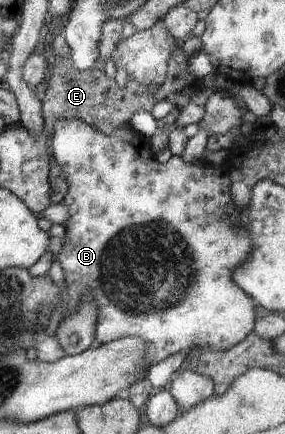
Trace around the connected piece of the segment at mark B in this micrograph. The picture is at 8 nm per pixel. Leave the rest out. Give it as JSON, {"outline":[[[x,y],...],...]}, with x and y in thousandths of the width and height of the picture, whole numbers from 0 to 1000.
{"outline":[[[232,272],[225,279],[200,279],[186,288],[172,323],[175,355],[189,357],[189,366],[196,366],[204,380],[214,380],[232,406],[239,445],[218,468],[232,470],[246,488],[246,502],[221,516],[232,528],[228,562],[193,588],[221,620],[228,652],[235,654],[232,671],[242,675],[228,728],[270,705],[281,682],[295,673],[316,673],[344,705],[333,779],[354,793],[375,793],[421,779],[502,776],[516,786],[516,829],[530,841],[551,839],[582,823],[660,816],[688,797],[719,804],[719,809],[730,809],[730,804],[804,806],[891,763],[898,744],[891,705],[902,698],[874,680],[863,680],[856,668],[842,666],[818,645],[818,629],[860,606],[888,578],[888,560],[877,539],[846,516],[832,477],[807,461],[811,422],[793,387],[786,382],[747,382],[716,366],[656,376],[639,359],[604,359],[593,373],[565,378],[547,371],[537,355],[512,348],[505,334],[467,336],[442,325],[435,320],[442,306],[379,313],[351,300],[309,290],[291,279],[274,279],[270,272]]]}

